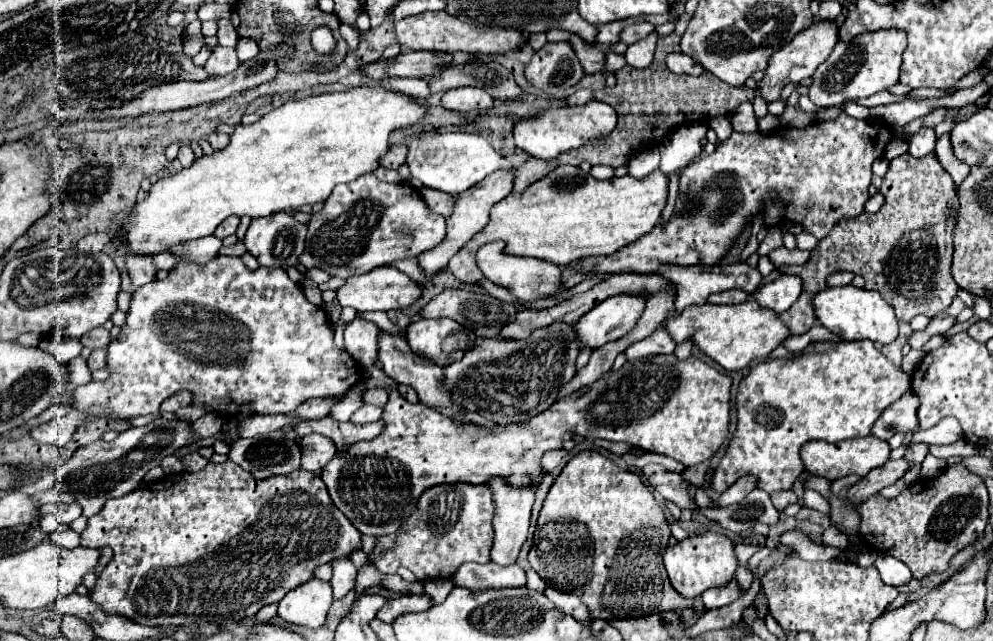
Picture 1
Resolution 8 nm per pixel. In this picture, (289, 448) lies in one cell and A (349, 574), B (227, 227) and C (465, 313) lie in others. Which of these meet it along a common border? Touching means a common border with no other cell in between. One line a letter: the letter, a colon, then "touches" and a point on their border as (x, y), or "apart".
A: apart
B: apart
C: apart

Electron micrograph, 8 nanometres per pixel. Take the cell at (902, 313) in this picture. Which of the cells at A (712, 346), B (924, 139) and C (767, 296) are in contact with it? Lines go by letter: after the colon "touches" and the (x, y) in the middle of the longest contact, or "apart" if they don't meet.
A: touches (785, 324)
B: touches (920, 157)
C: touches (799, 294)

